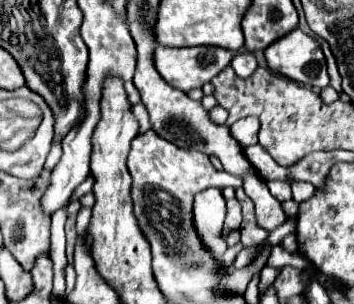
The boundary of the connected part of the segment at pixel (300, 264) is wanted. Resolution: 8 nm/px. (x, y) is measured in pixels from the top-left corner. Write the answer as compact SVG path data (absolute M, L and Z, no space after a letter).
M275 246L269 254L269 260L267 260L269 266L275 266L275 268L281 268L281 266L295 266L299 270L307 268L309 262L307 260L301 260L301 254L291 254L287 252L283 246Z

